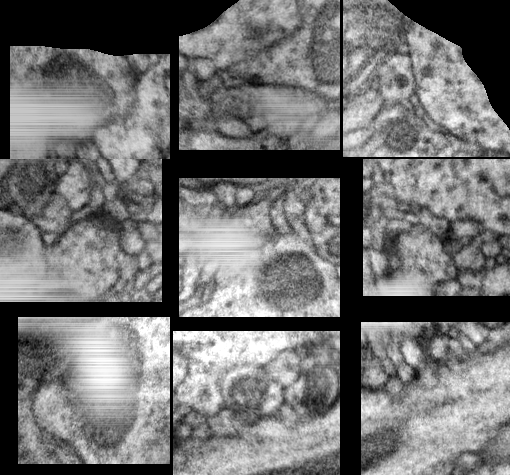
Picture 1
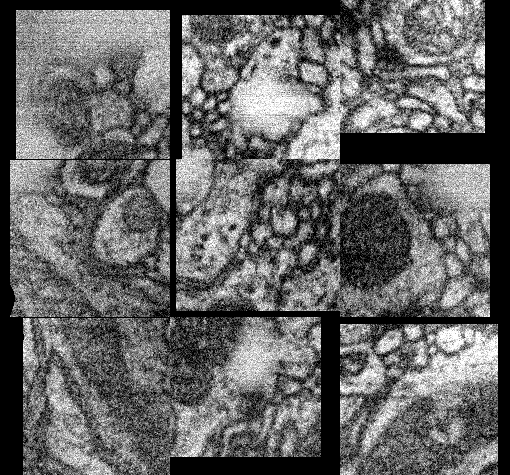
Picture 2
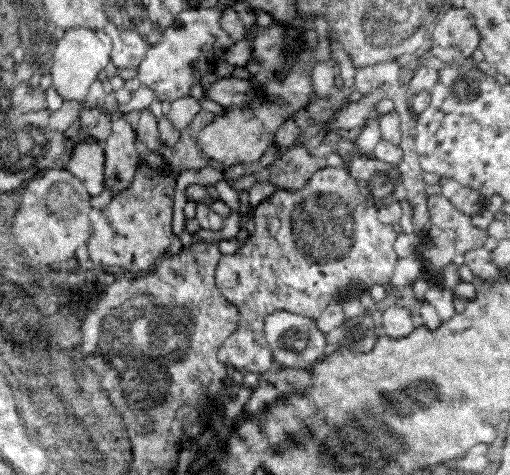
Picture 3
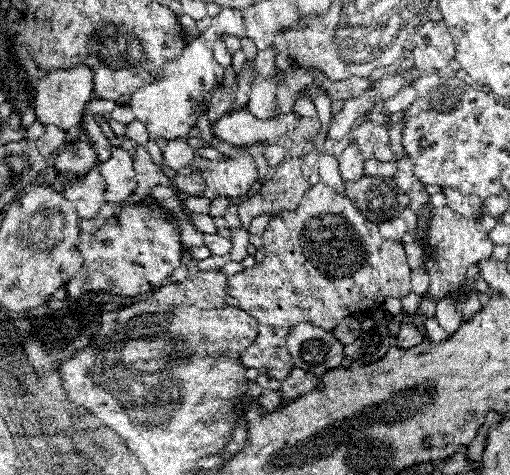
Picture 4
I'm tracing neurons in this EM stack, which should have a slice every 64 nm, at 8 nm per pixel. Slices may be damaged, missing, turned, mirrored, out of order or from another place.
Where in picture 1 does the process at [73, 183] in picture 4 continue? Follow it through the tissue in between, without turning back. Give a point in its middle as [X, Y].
[56, 218]

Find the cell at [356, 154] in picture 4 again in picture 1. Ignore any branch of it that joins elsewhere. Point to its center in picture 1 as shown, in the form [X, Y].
[314, 220]

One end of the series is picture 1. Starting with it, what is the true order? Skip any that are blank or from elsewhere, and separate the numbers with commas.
1, 4, 3, 2

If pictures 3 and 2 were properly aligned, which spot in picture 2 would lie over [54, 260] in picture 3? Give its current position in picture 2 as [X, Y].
[118, 269]

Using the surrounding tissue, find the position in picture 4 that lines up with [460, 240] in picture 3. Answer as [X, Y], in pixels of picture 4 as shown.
[467, 247]

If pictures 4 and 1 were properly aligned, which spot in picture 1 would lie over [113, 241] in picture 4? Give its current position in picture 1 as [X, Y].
[71, 250]

